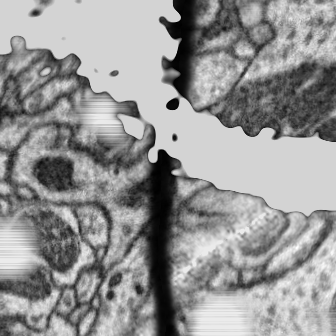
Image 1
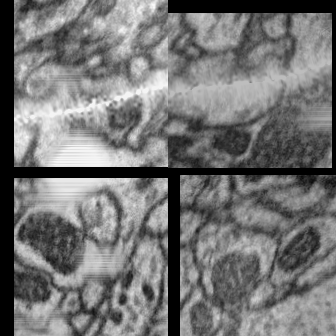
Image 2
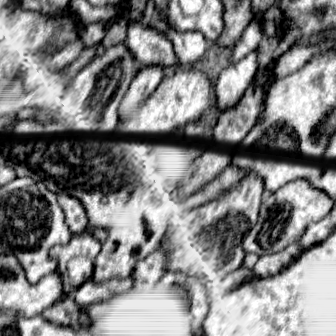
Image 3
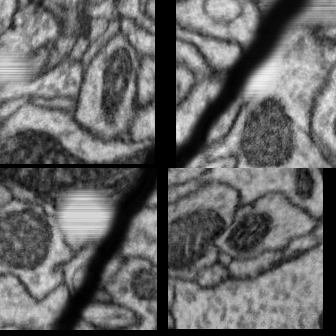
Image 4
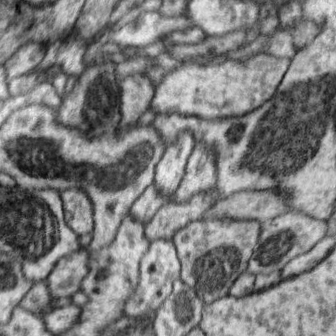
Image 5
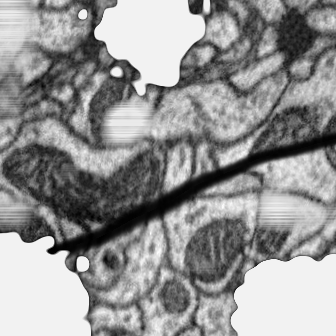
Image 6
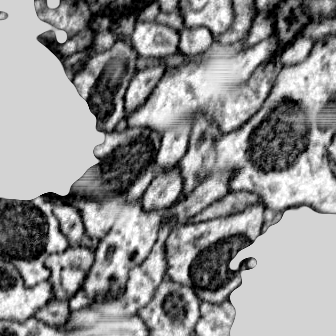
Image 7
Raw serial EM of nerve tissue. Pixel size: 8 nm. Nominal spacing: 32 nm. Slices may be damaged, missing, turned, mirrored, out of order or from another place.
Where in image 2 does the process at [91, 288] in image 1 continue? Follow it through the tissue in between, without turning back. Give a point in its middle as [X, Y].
[93, 294]

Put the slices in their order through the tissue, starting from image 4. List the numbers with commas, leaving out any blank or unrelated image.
4, 3, 7, 6, 5, 1, 2

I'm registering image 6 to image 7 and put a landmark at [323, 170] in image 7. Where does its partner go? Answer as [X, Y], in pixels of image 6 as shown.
[319, 155]

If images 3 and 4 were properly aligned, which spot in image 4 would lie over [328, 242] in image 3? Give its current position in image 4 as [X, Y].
[304, 255]

